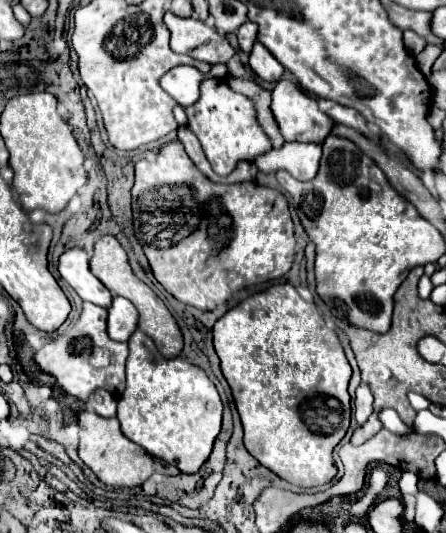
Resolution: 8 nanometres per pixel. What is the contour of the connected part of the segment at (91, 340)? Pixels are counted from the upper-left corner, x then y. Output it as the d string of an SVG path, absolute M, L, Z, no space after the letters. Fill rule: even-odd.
M85 302L83 304L83 312L79 316L79 320L73 324L73 328L69 328L65 334L49 340L37 354L35 354L35 362L49 374L53 374L59 382L59 386L79 398L79 400L87 400L89 394L97 388L105 388L111 394L121 394L125 390L125 362L127 362L127 354L129 348L125 342L113 342L107 334L107 310L95 304ZM89 346L101 346L107 348L111 354L111 362L105 368L95 368L89 364L87 358L87 348Z

